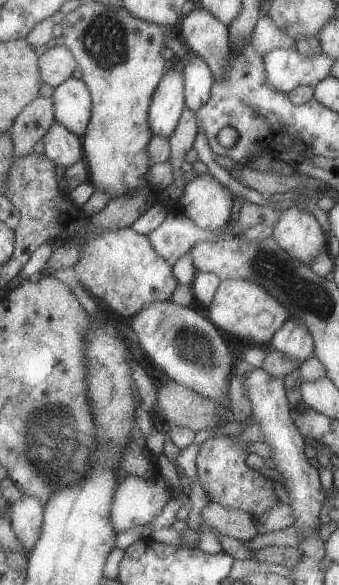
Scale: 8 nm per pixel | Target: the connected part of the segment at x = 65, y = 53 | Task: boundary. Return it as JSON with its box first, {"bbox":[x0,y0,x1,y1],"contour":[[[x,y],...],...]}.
{"bbox":[39,45,79,88],"contour":[[[55,45],[39,60],[43,82],[56,88],[63,85],[79,68],[78,59],[66,45]]]}

